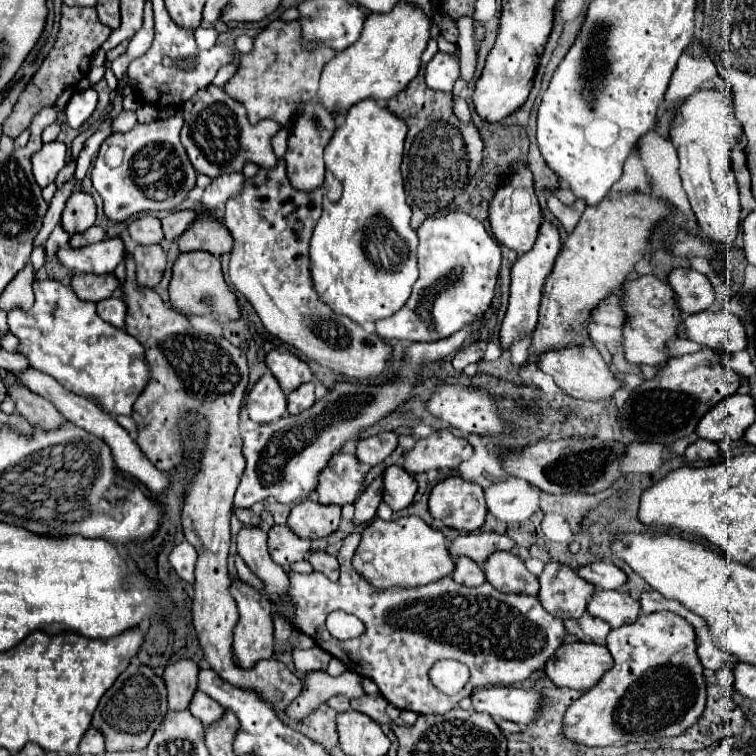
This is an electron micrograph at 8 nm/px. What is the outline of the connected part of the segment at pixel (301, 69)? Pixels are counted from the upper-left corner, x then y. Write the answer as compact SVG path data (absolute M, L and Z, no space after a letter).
M275 20L255 38L253 52L241 56L239 72L223 88L229 92L229 96L239 98L253 124L263 118L271 118L285 126L299 112L301 104L317 98L319 74L335 54L337 52L329 46L313 46L311 50L305 48L301 24L297 20Z

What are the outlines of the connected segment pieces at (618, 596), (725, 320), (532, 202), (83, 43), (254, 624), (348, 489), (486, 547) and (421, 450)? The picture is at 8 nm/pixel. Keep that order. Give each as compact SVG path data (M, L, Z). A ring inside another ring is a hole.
M597 590L587 604L587 610L591 616L605 620L611 628L619 628L635 622L641 606L625 590Z
M705 310L691 314L683 320L683 326L689 340L709 346L717 352L739 352L747 348L747 332L743 320L727 310Z
M513 164L513 170L515 172L503 182L503 186L495 192L489 204L489 222L491 222L491 232L499 244L523 254L533 248L539 234L539 226L543 222L543 214L533 188L533 176L529 168L523 164Z
M63 6L61 8L61 30L59 30L57 42L55 42L53 50L49 52L49 56L45 58L45 62L41 64L41 68L37 70L37 74L33 76L33 80L27 84L27 88L19 96L19 102L15 104L13 114L5 120L3 132L9 138L15 140L23 130L29 128L33 116L39 110L43 110L47 106L55 106L57 98L63 94L65 88L77 84L79 80L83 80L89 74L91 58L101 48L101 44L109 38L109 34L111 34L109 26L99 22L95 8L77 8L77 6L69 8L69 6Z
M233 578L231 594L239 608L239 622L235 626L235 636L233 636L233 656L239 662L237 666L253 668L259 660L273 656L273 624L271 624L273 618L269 614L269 602L265 602L261 594L255 594L255 590L245 582L241 582L239 578Z
M341 452L321 472L317 496L321 504L335 504L335 506L353 504L361 494L363 484L365 474L359 470L357 456Z
M469 532L461 534L451 542L451 556L467 556L477 564L483 564L493 552L507 550L511 552L515 548L515 542L503 534L497 532Z
M439 430L437 434L417 440L415 448L405 454L405 470L411 474L421 474L431 468L455 470L471 456L473 446L465 438L455 436L449 430Z

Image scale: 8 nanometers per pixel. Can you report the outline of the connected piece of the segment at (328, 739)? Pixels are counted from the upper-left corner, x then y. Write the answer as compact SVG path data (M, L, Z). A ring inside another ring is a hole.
M321 704L321 708L315 714L311 712L307 718L295 720L295 730L303 732L309 738L315 738L315 742L319 740L327 750L331 750L339 742L337 728L335 728L335 716L337 712L333 708L329 708L327 704Z

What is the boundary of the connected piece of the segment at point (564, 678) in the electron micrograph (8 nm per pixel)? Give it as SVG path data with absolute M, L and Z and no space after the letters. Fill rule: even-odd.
M573 642L561 646L547 662L545 674L559 688L591 690L601 676L613 666L613 658L605 646Z

